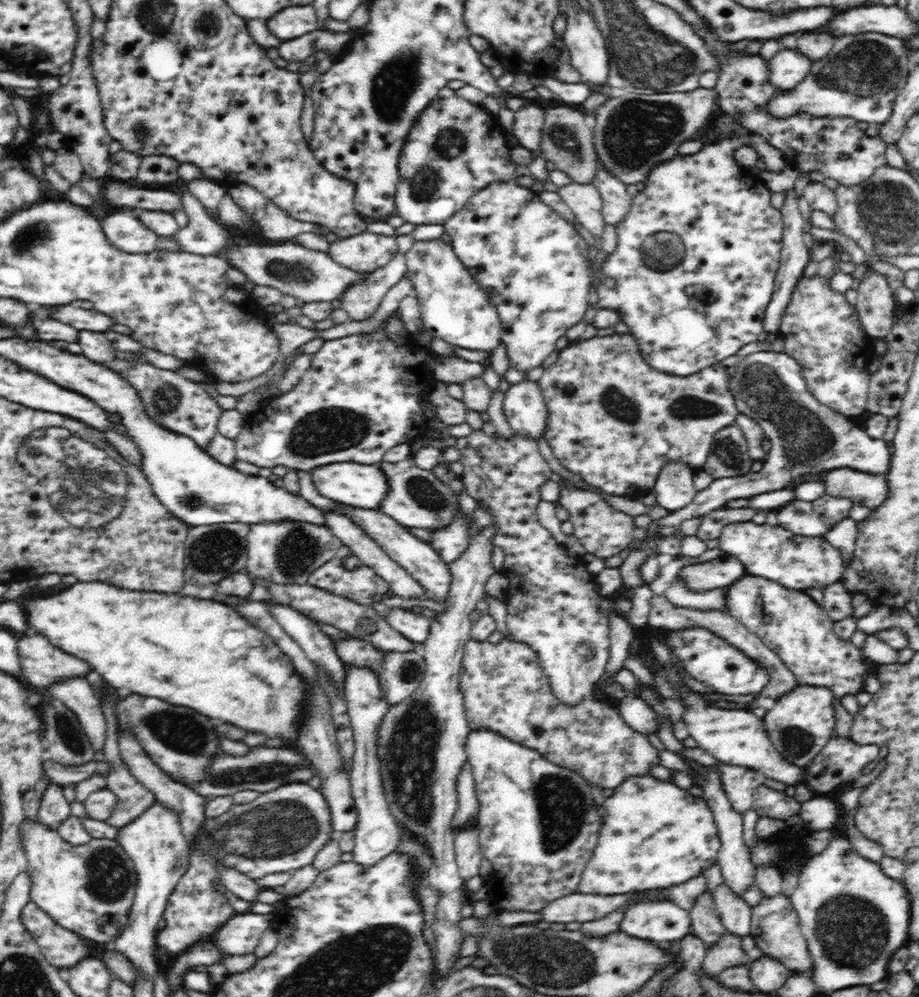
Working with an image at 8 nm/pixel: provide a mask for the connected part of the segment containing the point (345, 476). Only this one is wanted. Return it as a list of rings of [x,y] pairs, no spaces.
[[[344,462],[344,464],[328,464],[328,466],[322,466],[322,468],[316,468],[312,472],[312,482],[316,486],[316,490],[334,500],[334,502],[342,502],[342,504],[348,504],[348,506],[354,506],[354,508],[378,508],[382,498],[386,496],[386,478],[384,474],[380,472],[378,466],[366,466],[366,464],[350,464],[350,462]]]

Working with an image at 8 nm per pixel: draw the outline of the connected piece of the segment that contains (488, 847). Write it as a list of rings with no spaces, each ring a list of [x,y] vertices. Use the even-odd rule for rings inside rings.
[[[488,729],[469,732],[465,753],[480,801],[478,840],[482,856],[492,862],[489,894],[497,910],[539,912],[548,902],[574,894],[602,826],[588,781]]]

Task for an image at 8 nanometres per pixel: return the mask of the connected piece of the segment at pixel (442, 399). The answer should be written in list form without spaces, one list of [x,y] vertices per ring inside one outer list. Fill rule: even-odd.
[[[437,381],[433,388],[430,388],[427,398],[435,406],[435,412],[441,422],[450,426],[458,426],[466,420],[467,406],[461,401],[448,395],[446,383]]]

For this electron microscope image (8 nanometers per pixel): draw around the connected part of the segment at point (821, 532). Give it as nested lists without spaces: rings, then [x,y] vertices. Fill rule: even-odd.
[[[824,494],[813,502],[797,499],[776,510],[779,526],[794,534],[822,537],[842,520],[849,518],[852,499]]]

